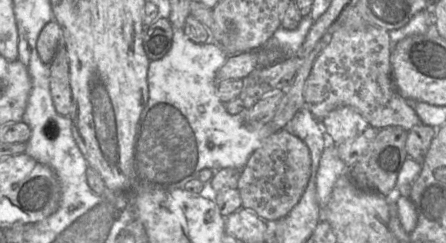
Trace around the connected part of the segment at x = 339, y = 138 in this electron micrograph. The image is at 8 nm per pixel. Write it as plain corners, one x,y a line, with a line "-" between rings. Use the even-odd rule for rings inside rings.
342,106
331,111
320,123
331,137
330,144
336,145
357,137
369,127
363,116
350,106

